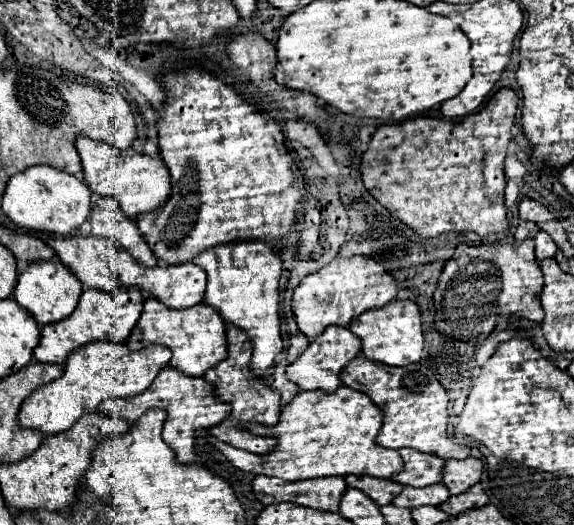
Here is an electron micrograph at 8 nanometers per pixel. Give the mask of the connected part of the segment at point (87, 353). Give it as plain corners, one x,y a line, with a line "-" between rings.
92,342
74,352
74,358
68,358
64,372
58,380
38,388
30,398
24,400
18,426
28,430
40,430
44,436
66,432
80,420
80,416
96,412
98,404
108,398
134,398
142,394
158,376
162,368
170,362
170,350
166,346
150,346
150,350
128,350
124,342

